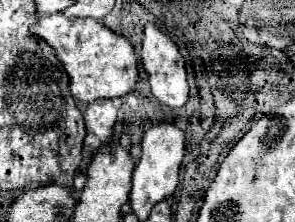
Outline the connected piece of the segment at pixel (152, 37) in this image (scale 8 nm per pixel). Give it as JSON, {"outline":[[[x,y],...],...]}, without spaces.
{"outline":[[[147,23],[145,27],[145,37],[143,37],[143,47],[141,47],[141,63],[143,69],[149,75],[151,83],[151,93],[167,107],[179,109],[187,103],[189,99],[189,85],[187,85],[187,73],[185,73],[185,61],[177,49],[177,45],[171,41],[171,37],[163,31],[159,31],[153,23]]]}

